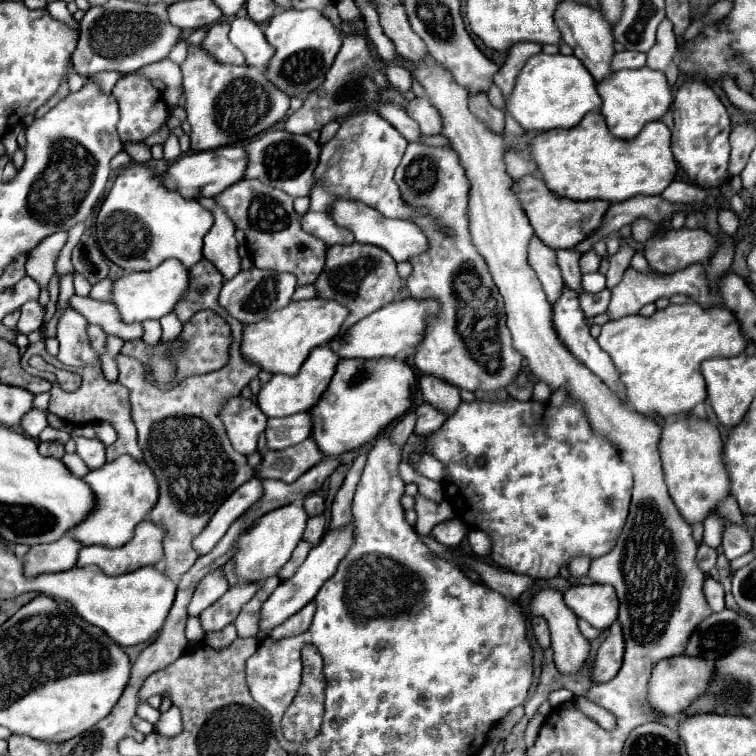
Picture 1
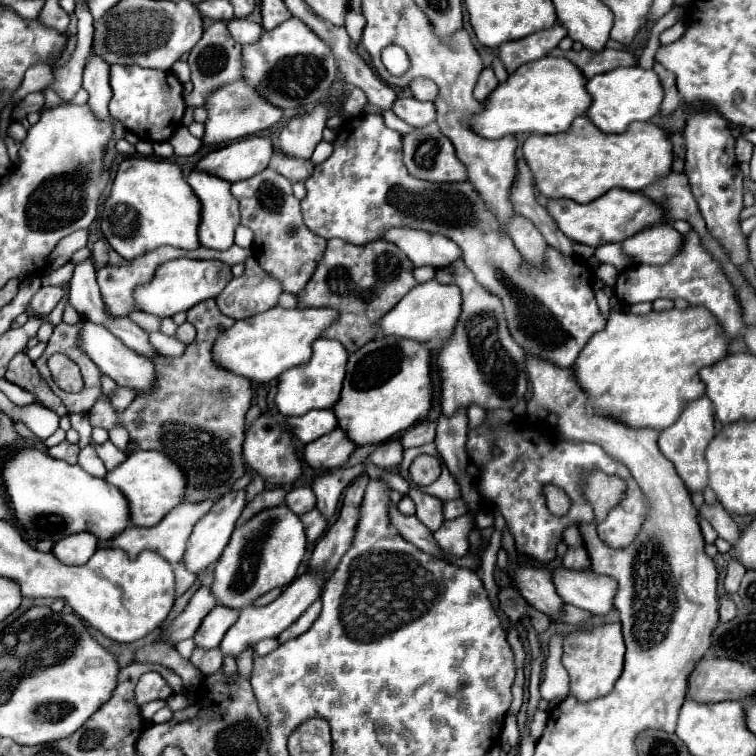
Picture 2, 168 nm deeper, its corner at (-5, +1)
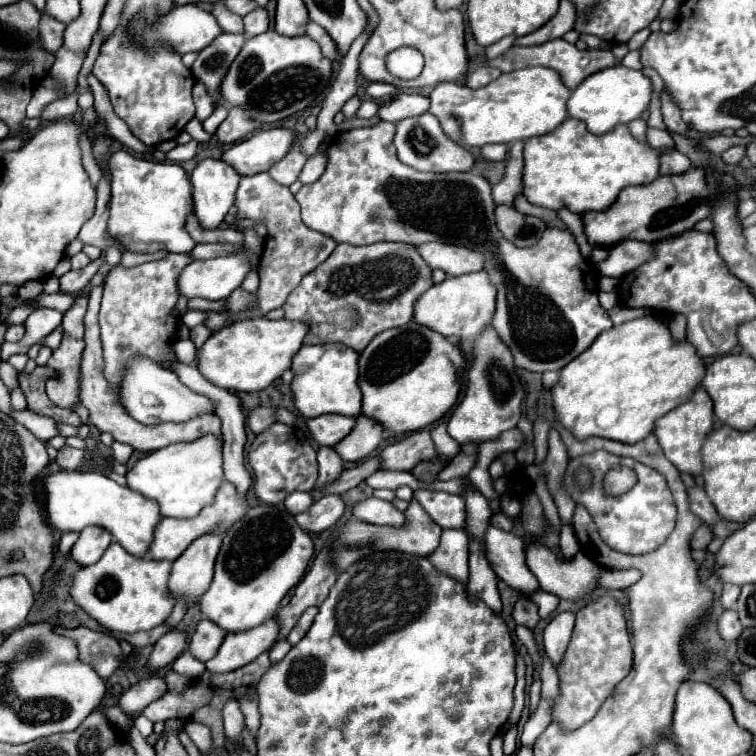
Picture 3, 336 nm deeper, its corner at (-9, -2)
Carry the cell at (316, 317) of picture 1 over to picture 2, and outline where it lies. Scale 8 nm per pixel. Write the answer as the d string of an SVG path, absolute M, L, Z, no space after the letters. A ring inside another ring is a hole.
M331 307L269 309L249 319L237 321L231 329L219 335L219 339L215 341L215 363L219 363L219 367L225 367L227 371L233 371L241 377L249 377L251 381L269 383L277 379L283 371L305 365L311 359L313 341L319 339L321 333L327 327L331 327L335 319L339 319L339 311Z

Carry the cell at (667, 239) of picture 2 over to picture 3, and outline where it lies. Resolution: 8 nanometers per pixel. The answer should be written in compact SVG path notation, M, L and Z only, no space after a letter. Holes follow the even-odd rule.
M623 240L609 248L609 256L597 264L599 276L619 278L633 272L637 266L653 258L653 246L637 240Z

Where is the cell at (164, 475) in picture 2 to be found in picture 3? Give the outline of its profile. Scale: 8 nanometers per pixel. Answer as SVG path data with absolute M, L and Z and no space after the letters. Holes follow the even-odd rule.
M205 434L189 444L171 444L151 452L149 456L135 462L135 466L127 472L129 488L135 492L157 500L163 516L189 518L199 514L201 506L209 506L215 500L215 494L223 482L223 440Z

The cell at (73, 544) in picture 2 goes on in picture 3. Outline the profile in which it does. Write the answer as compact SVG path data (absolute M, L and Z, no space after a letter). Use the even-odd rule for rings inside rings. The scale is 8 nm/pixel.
M87 526L81 530L81 536L75 542L71 550L71 558L81 566L95 564L103 556L109 544L111 544L111 534L107 530L99 526Z

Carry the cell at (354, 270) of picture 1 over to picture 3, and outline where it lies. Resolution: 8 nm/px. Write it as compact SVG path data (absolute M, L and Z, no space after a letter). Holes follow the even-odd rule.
M377 242L371 246L351 246L351 244L337 244L333 254L317 266L317 270L303 276L299 286L289 294L287 302L283 304L285 318L297 320L309 326L309 332L303 344L327 344L339 342L357 352L363 352L365 346L383 330L397 328L407 324L413 318L413 304L419 294L427 292L433 286L431 268L419 256L417 248L411 244L395 244L395 242Z

